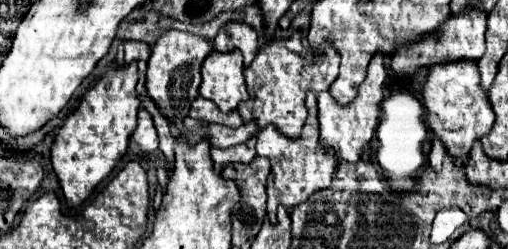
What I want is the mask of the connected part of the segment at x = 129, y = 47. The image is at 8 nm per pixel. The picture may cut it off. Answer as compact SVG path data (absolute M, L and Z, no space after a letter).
M126 41L126 63L136 61L138 63L138 85L136 91L138 95L146 95L146 63L150 57L150 47L146 43L136 43L136 41Z

